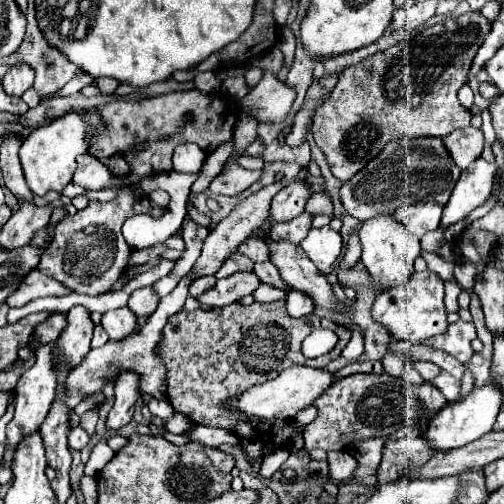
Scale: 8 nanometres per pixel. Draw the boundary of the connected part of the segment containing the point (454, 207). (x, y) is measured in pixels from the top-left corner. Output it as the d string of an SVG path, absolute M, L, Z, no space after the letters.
M477 160L473 162L473 166L461 172L461 178L457 180L453 194L443 210L443 218L441 218L443 230L467 218L467 214L477 206L485 204L485 200L491 196L491 190L493 190L495 172L497 172L497 166L487 164L485 160Z

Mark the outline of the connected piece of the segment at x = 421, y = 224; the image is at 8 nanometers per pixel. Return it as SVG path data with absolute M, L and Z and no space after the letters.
M419 202L419 204L413 204L413 206L399 208L395 212L395 216L397 216L399 222L405 224L405 228L411 234L417 234L421 238L425 232L437 230L441 210L443 210L443 206L437 204L437 202Z

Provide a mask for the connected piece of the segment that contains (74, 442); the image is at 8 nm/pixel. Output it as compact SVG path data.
M77 426L77 428L73 428L73 430L69 432L69 448L81 450L81 448L87 446L87 442L89 442L89 436L85 434L85 430L83 430L81 426Z

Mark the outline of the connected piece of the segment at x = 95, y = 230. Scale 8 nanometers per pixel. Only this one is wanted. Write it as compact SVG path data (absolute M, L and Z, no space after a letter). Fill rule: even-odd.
M121 188L119 198L111 202L91 200L87 208L77 210L73 216L63 216L63 220L55 228L51 248L47 248L47 252L43 254L37 270L45 276L61 280L75 292L83 292L89 296L107 292L123 276L133 254L133 248L125 242L121 234L123 222L127 220L127 216L133 214L149 214L153 218L159 218L165 214L165 208L153 204L149 198L141 198L135 202L131 188Z

